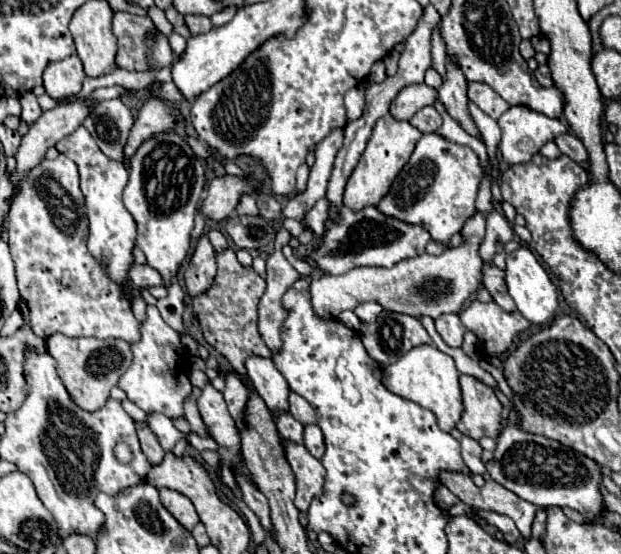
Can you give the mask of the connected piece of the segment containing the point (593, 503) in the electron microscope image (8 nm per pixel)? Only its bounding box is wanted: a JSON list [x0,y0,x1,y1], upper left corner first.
[487,410,605,520]

